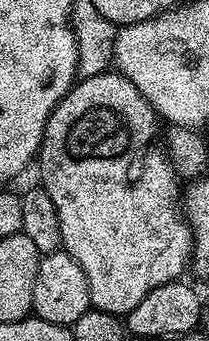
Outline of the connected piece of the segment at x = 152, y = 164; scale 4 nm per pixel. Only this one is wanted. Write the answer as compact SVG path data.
M104 72L90 78L81 78L53 109L45 125L45 139L42 140L39 151L41 181L47 196L51 196L51 204L55 204L55 212L59 212L59 232L64 253L72 256L75 264L83 268L83 276L89 289L89 304L94 310L128 316L135 308L135 304L139 304L139 300L147 296L147 292L155 292L155 288L163 284L178 281L184 275L181 273L190 265L193 256L193 231L183 213L182 191L180 189L177 191L179 175L174 170L173 163L169 161L166 147L159 141L159 134L157 138L157 122L159 123L157 111L141 95L139 88L135 88L131 80L124 78L120 72Z

